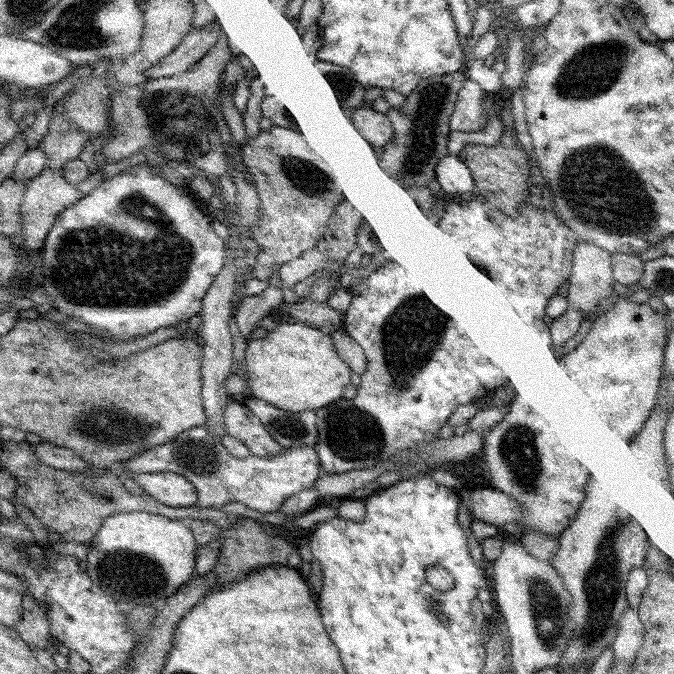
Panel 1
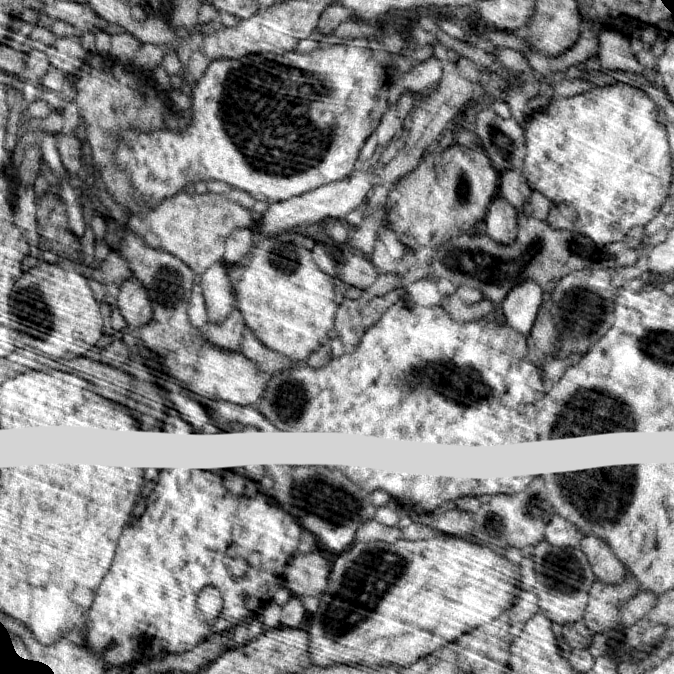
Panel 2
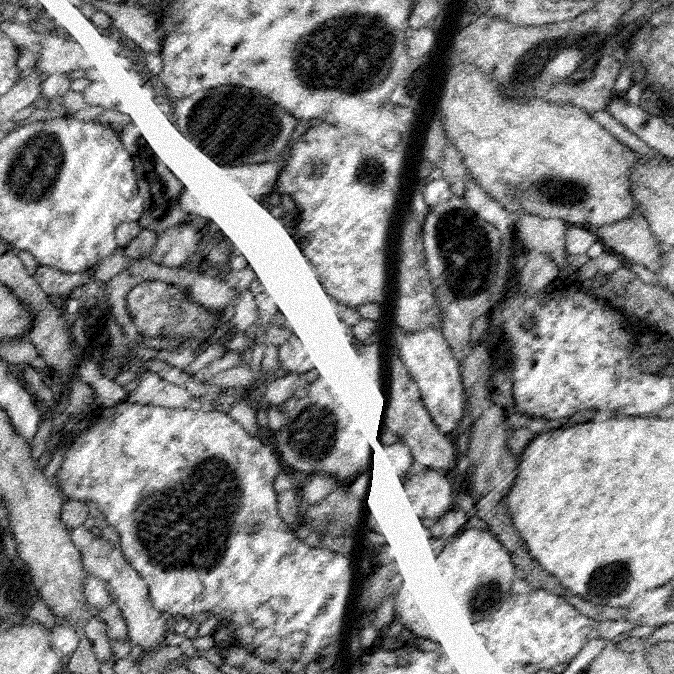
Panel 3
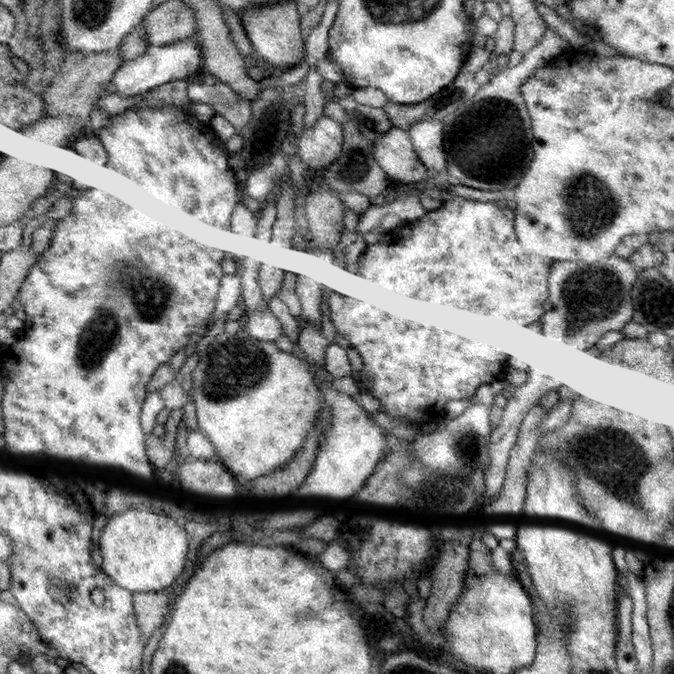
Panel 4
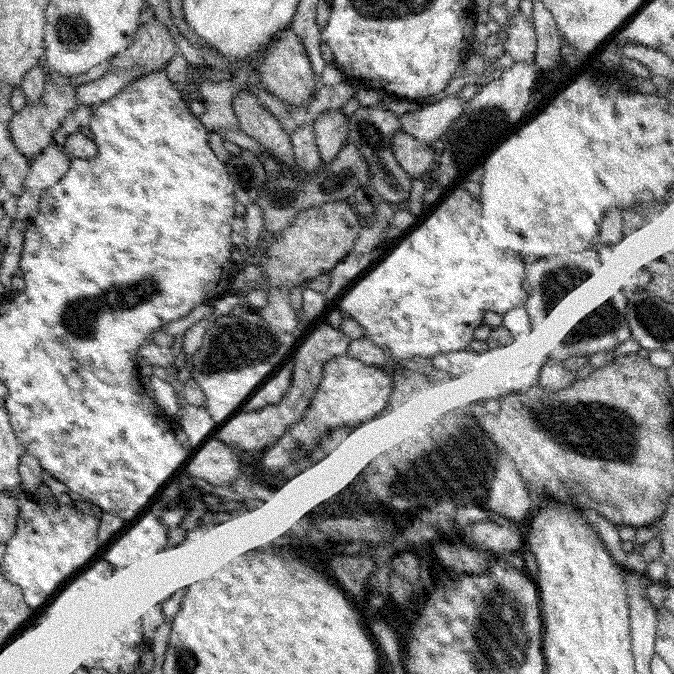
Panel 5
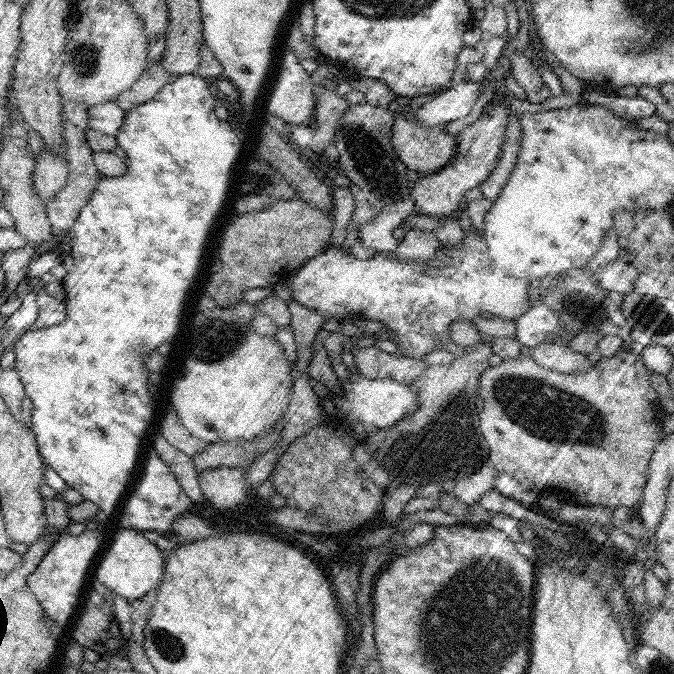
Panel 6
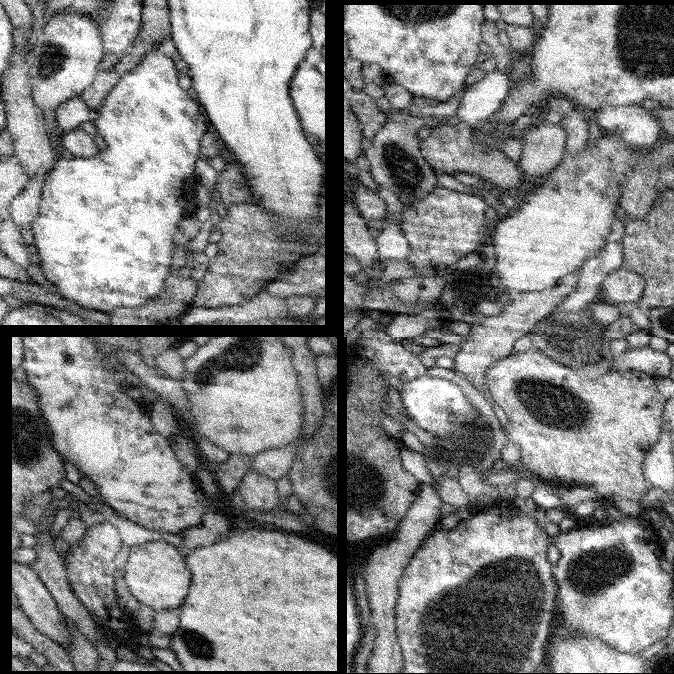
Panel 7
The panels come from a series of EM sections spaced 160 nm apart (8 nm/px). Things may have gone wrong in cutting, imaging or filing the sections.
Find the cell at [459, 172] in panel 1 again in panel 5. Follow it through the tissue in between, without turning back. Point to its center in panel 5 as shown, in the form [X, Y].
[425, 126]

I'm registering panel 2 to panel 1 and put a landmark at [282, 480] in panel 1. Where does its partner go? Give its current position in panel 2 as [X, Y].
[205, 371]

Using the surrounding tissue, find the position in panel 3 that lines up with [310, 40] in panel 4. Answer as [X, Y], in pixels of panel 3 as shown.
[49, 279]

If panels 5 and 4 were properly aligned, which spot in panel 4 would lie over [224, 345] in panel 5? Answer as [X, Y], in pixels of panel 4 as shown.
[215, 373]

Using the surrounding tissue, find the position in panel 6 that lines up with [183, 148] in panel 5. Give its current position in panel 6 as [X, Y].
[206, 158]

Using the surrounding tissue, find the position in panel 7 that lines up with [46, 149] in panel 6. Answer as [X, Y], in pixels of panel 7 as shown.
[15, 129]

